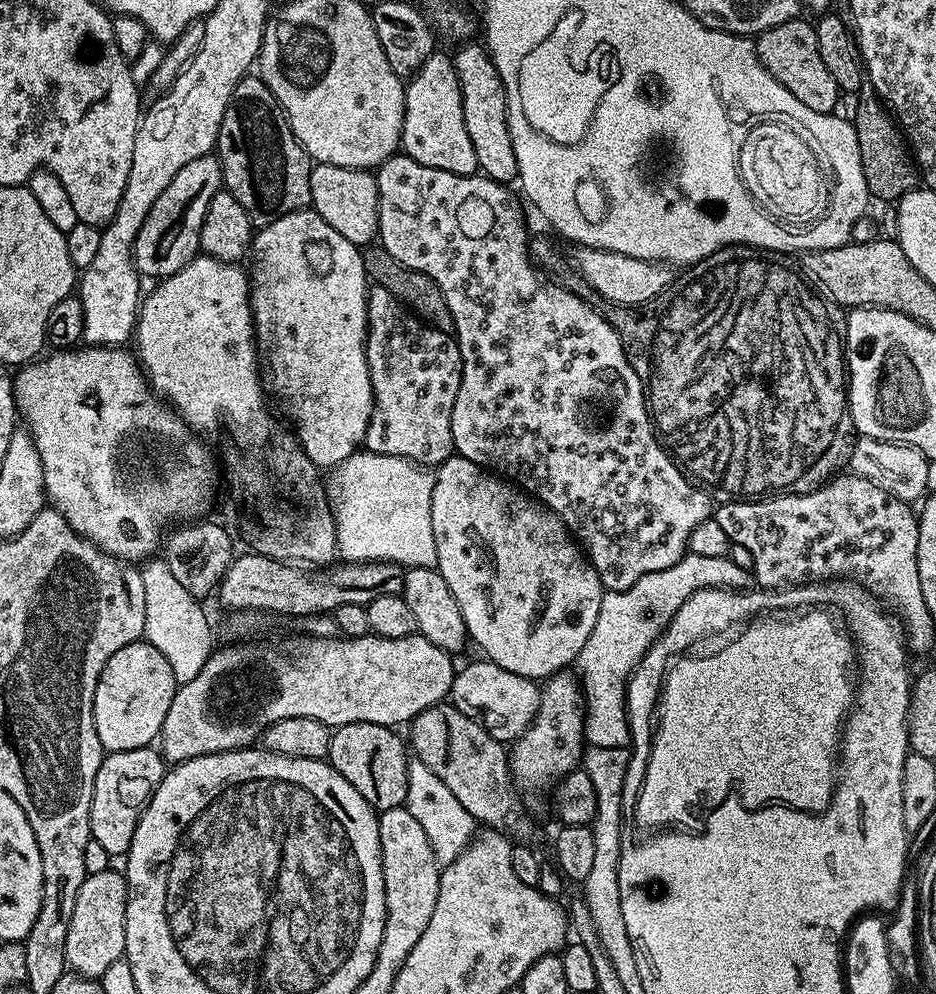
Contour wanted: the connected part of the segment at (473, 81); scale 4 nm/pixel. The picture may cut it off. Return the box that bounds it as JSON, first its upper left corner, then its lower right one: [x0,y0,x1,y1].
[454,42,518,186]

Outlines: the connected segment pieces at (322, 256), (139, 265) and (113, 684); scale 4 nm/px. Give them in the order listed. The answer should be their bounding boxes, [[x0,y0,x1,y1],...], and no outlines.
[[250,210,372,470],[132,155,222,277],[92,638,177,753]]

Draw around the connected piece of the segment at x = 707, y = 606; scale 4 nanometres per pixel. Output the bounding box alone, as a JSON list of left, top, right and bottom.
[621,588,784,819]

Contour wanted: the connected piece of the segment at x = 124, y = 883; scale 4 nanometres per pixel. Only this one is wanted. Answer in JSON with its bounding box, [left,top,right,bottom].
[66,866,128,978]

